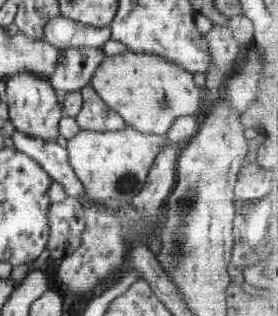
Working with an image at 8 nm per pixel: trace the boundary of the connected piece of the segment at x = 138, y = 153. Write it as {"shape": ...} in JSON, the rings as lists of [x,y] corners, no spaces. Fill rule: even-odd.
{"shape":[[[130,126],[122,130],[80,130],[67,140],[70,166],[82,182],[86,194],[100,200],[132,200],[146,182],[150,167],[166,145],[165,135],[138,132]]]}

